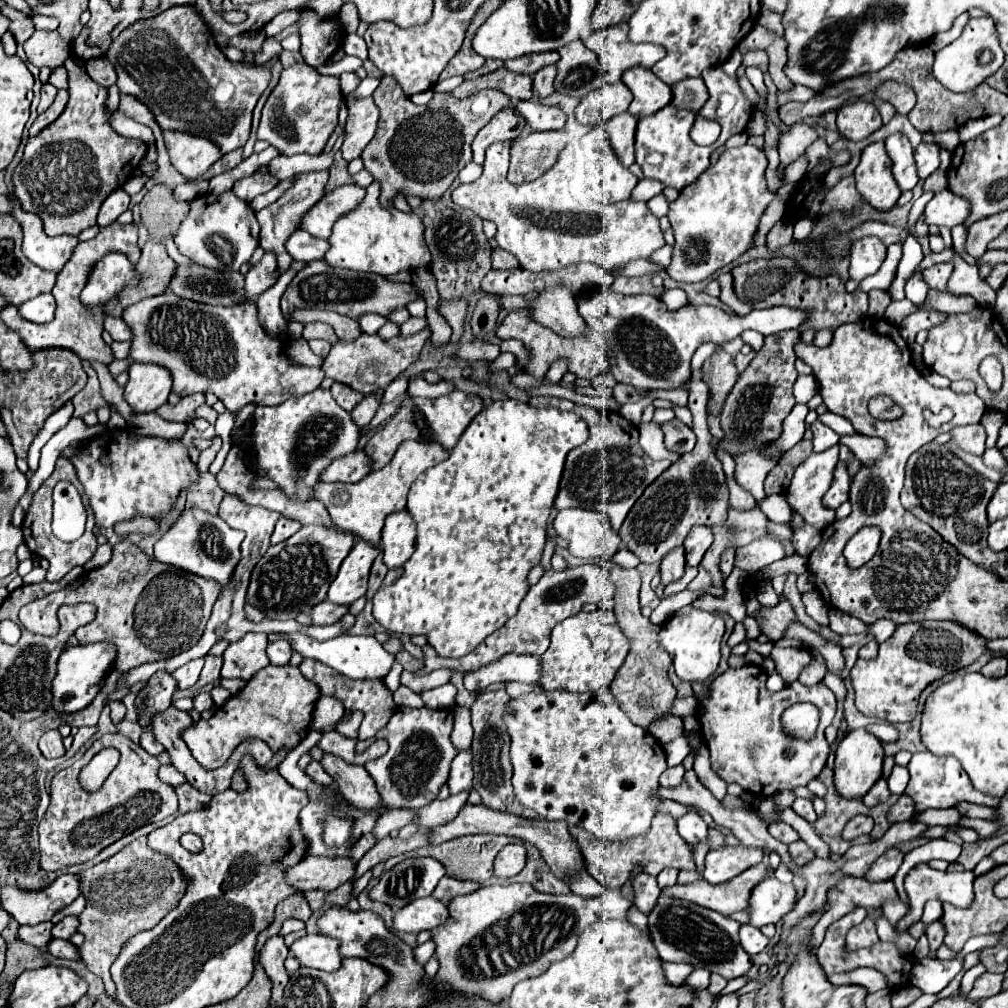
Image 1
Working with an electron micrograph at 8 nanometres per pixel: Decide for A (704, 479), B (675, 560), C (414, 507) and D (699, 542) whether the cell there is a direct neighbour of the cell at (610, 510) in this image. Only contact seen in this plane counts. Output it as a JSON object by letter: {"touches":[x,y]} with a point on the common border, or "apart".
{"A":{"touches":[641,494]},"B":"apart","C":{"touches":[569,450]},"D":"apart"}

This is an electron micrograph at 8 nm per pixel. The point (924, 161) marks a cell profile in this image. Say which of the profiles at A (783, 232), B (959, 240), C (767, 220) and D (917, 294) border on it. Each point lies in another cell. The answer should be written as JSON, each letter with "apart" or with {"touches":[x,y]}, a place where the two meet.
{"A":"apart","B":"apart","C":"apart","D":"apart"}

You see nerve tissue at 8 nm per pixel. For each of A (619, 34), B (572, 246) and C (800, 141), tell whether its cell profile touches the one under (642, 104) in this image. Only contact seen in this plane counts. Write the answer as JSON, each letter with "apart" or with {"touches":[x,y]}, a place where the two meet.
{"A":{"touches":[634,66]},"B":"apart","C":"apart"}

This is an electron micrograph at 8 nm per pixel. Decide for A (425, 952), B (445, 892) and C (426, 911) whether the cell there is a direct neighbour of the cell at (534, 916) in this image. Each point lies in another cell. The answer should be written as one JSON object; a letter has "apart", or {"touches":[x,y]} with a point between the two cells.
{"A":{"touches":[434,947]},"B":{"touches":[463,894]},"C":{"touches":[445,920]}}

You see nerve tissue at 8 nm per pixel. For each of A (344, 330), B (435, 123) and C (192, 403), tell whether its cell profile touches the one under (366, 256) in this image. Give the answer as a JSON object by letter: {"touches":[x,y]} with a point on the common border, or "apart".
{"A":"apart","B":{"touches":[379,196]},"C":"apart"}

